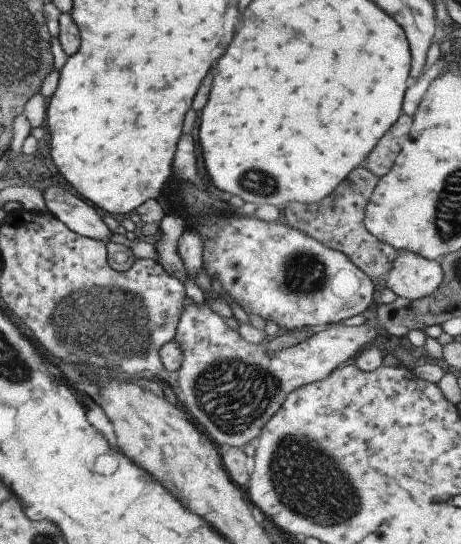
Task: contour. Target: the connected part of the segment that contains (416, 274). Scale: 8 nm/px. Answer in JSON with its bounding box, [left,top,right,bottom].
[385,249,444,301]

